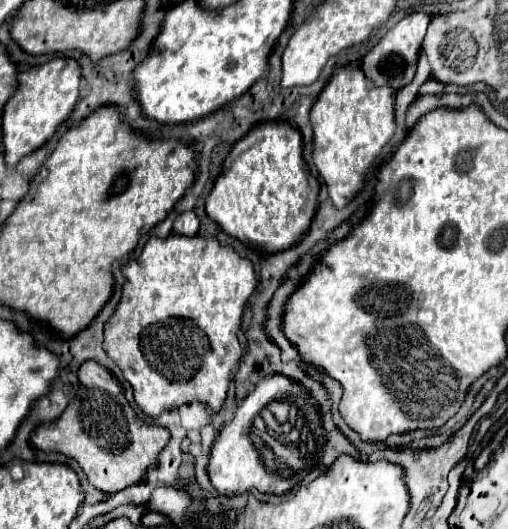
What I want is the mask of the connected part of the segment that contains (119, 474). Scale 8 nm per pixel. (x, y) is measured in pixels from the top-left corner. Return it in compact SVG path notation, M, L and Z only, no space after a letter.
M84 361L80 365L78 391L64 413L50 423L38 425L32 433L32 443L38 445L38 449L60 451L74 457L88 481L108 495L140 483L146 471L158 461L158 455L168 441L168 429L138 419L136 411L126 401L118 379L96 361Z

